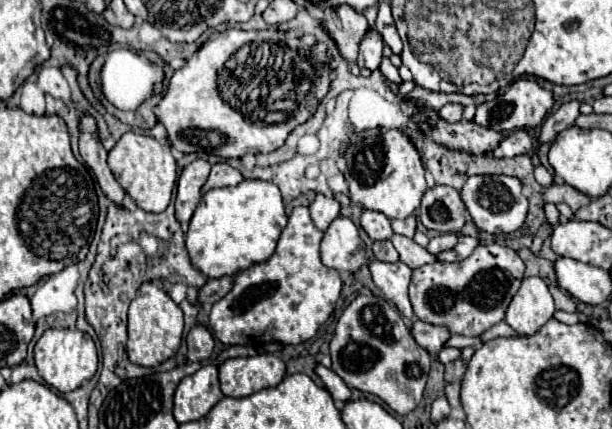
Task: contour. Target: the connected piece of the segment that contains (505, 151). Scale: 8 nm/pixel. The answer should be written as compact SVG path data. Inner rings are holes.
M515 131L509 135L507 141L499 143L499 147L495 147L495 151L489 151L487 157L515 157L515 155L523 155L523 153L531 153L532 163L534 166L540 164L535 147L532 142L533 131Z

